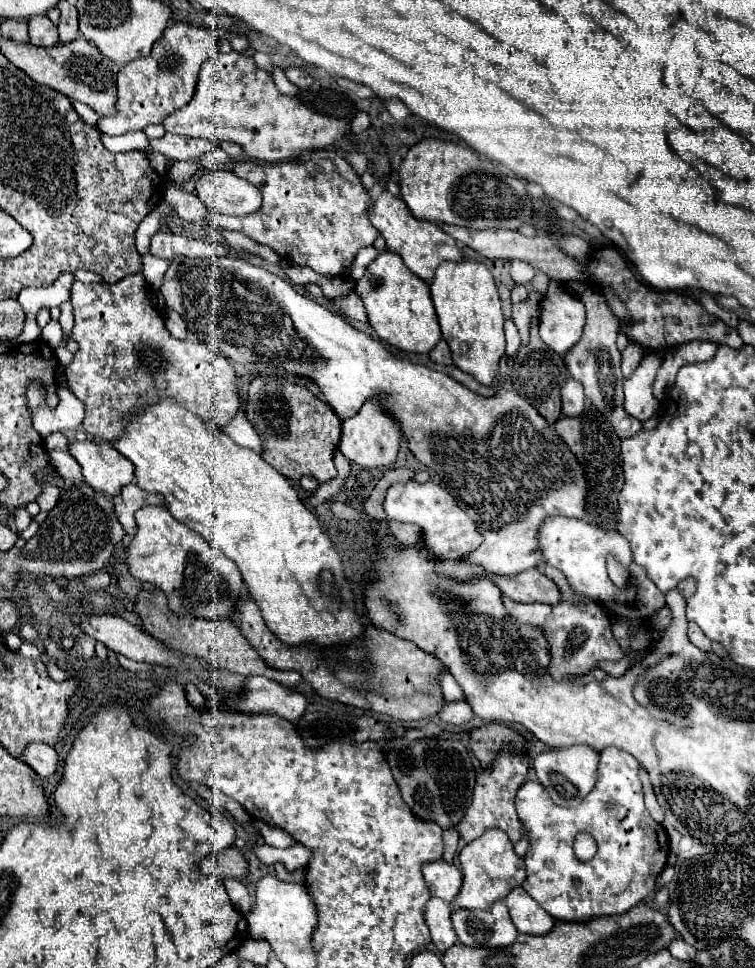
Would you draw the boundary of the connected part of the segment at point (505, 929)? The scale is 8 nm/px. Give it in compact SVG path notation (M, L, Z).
M503 901L493 903L487 911L453 911L451 919L459 943L469 947L507 947L517 937L517 929L509 919L509 909Z

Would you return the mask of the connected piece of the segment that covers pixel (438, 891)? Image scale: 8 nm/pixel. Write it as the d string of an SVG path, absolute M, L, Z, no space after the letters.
M437 859L437 861L429 861L421 867L421 873L423 873L423 879L431 891L433 897L439 897L439 899L445 899L445 901L453 901L461 889L461 881L463 881L463 875L461 871L443 861L443 859Z

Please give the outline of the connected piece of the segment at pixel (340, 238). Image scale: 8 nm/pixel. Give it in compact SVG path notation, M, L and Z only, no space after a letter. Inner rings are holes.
M311 151L287 163L237 163L233 173L259 187L263 205L247 217L223 217L211 213L211 223L227 229L241 231L253 241L271 247L281 257L295 259L291 263L311 267L321 275L345 273L357 251L373 245L379 231L371 225L367 209L373 199L363 187L353 167L335 151Z

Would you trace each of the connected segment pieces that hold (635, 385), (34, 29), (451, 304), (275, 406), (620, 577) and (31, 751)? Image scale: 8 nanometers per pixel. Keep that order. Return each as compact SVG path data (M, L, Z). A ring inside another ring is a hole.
M653 355L643 357L641 365L633 371L633 375L623 381L623 391L625 391L623 407L629 415L633 415L639 421L647 421L653 413L660 410L661 404L653 397L651 389L659 367L661 363L659 359L653 359Z
M37 15L29 19L29 43L51 47L59 41L57 27L47 19L47 15Z
M445 261L437 267L435 279L429 283L431 299L439 315L443 339L447 341L453 365L473 375L481 385L491 385L499 373L499 361L505 355L503 313L491 271L475 261Z
M257 377L249 385L249 403L245 405L247 419L261 437L261 457L273 465L283 477L299 481L301 475L313 475L319 483L335 477L333 453L339 443L341 421L329 405L317 399L305 387L285 379Z
M613 556L607 558L607 570L609 577L613 583L617 585L625 585L627 583L627 577L629 577L629 571L624 568Z
M33 743L27 747L23 761L35 771L39 773L43 779L51 779L57 773L57 765L59 765L59 757L57 751L45 743Z

